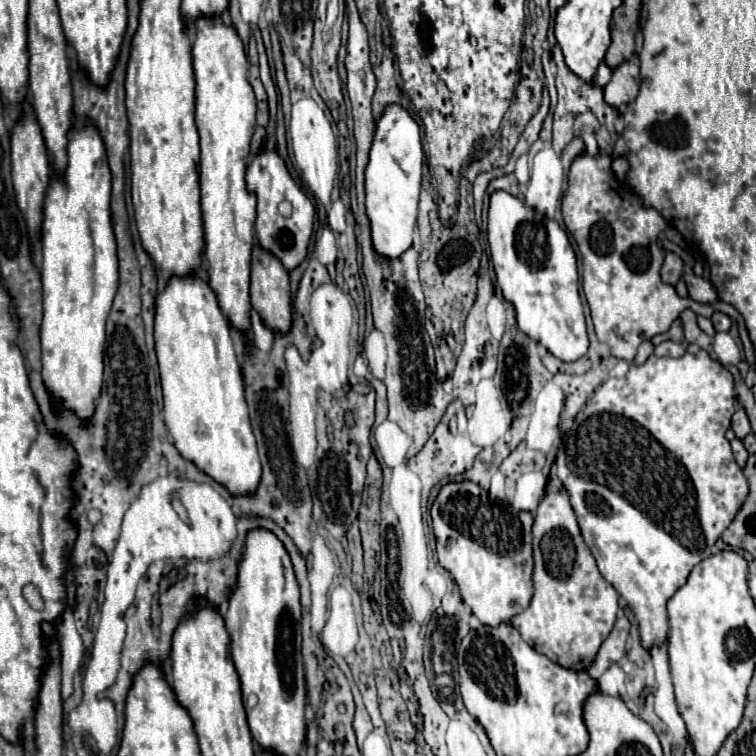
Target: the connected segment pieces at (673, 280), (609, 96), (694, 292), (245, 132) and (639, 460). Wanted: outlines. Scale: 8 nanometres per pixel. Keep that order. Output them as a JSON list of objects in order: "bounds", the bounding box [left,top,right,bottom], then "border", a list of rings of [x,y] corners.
[{"bounds":[661,253,683,285],"border":[[[667,253],[663,269],[661,269],[663,281],[669,283],[669,285],[677,285],[681,275],[683,275],[683,261],[681,261],[681,257],[675,255],[675,253]]]},{"bounds":[605,61,639,107],"border":[[[623,61],[613,69],[611,81],[605,85],[605,101],[611,107],[631,103],[639,93],[639,69],[631,61]]]},{"bounds":[683,275,719,303],"border":[[[685,275],[683,277],[685,283],[687,283],[687,289],[689,289],[689,297],[693,301],[699,301],[699,303],[715,303],[719,297],[717,297],[717,291],[715,287],[711,285],[711,281],[703,279],[703,277],[697,277],[697,275]]]},{"bounds":[193,15,255,335],"border":[[[201,15],[193,23],[195,39],[193,39],[193,69],[195,69],[195,123],[201,139],[201,211],[203,211],[203,227],[205,227],[205,253],[209,259],[209,285],[217,293],[219,305],[223,313],[229,317],[233,327],[243,335],[249,331],[249,261],[253,247],[253,221],[255,221],[255,195],[247,189],[245,169],[249,157],[249,141],[255,131],[255,93],[251,83],[247,81],[247,55],[243,49],[243,41],[233,25],[225,25],[221,15],[207,17]]]},{"bounds":[557,351,747,649],"border":[[[697,351],[697,355],[693,353],[685,353],[683,357],[655,357],[651,355],[645,363],[635,365],[631,363],[627,375],[623,377],[609,377],[607,381],[603,381],[597,391],[591,395],[591,399],[587,401],[587,405],[581,409],[581,413],[575,417],[575,427],[567,437],[565,443],[565,457],[561,461],[557,461],[557,477],[563,483],[563,489],[569,495],[571,507],[577,515],[579,527],[581,527],[581,535],[587,543],[587,547],[591,549],[601,575],[619,591],[619,595],[627,601],[627,605],[631,607],[631,611],[635,613],[635,619],[639,623],[639,633],[641,633],[641,643],[645,649],[653,647],[653,645],[661,645],[667,639],[667,631],[669,631],[669,623],[667,623],[667,601],[669,597],[687,583],[687,577],[691,573],[691,569],[703,561],[703,557],[707,559],[713,553],[715,541],[721,537],[721,533],[729,527],[729,523],[735,519],[735,513],[739,513],[745,497],[747,497],[747,479],[741,471],[741,467],[735,463],[735,457],[731,453],[729,441],[725,437],[727,429],[731,427],[731,417],[735,413],[735,383],[733,383],[733,375],[717,361],[713,361],[709,357],[707,351]]]}]

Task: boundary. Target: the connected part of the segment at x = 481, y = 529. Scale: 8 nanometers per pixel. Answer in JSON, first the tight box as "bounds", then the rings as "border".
{"bounds":[431,481,533,625],"border":[[[473,481],[447,483],[441,487],[437,499],[431,505],[433,533],[437,539],[439,563],[451,573],[453,581],[459,585],[463,601],[471,607],[473,615],[483,625],[499,625],[509,621],[513,615],[527,609],[533,595],[533,551],[531,551],[531,525],[533,517],[527,511],[513,511],[511,505],[503,501],[491,501],[487,491],[483,491]]]}

